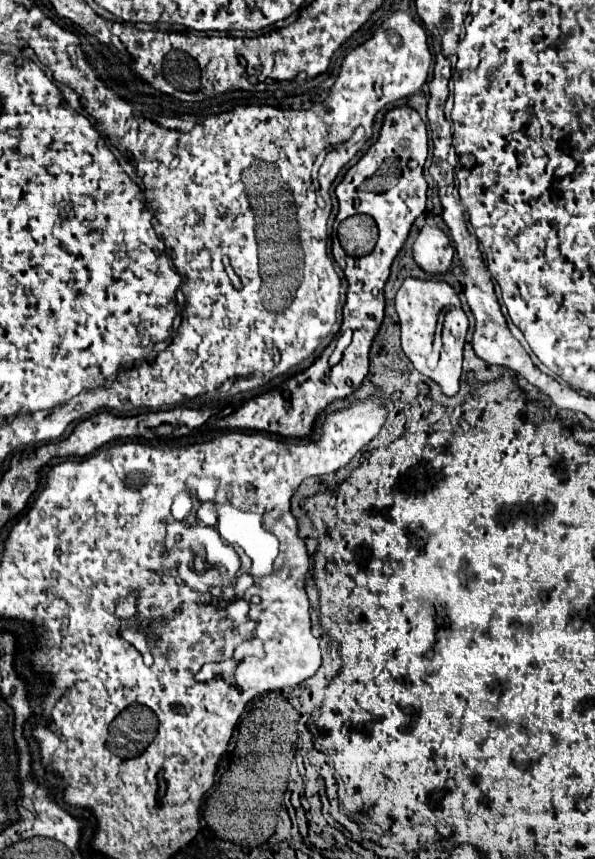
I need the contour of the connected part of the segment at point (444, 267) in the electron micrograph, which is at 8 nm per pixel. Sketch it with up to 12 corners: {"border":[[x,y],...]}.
{"border":[[425,226],[413,258],[425,272],[443,274],[453,260],[443,230]]}

